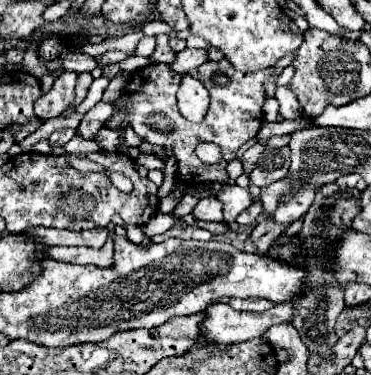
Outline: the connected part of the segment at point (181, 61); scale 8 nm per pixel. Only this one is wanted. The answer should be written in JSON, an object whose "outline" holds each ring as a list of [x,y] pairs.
{"outline":[[[184,49],[184,51],[176,53],[176,59],[172,61],[170,69],[180,75],[186,75],[188,71],[200,67],[206,61],[208,61],[208,55],[204,49]]]}

